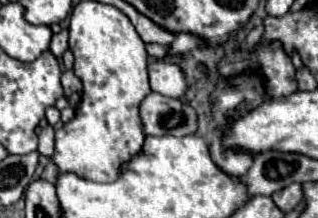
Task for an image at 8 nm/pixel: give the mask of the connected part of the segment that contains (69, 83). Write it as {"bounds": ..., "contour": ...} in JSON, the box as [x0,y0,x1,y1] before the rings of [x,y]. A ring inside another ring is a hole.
{"bounds":[62,70,82,90],"contour":[[[64,70],[64,74],[62,74],[62,86],[64,86],[64,90],[82,90],[82,82],[74,74],[74,70]]]}

